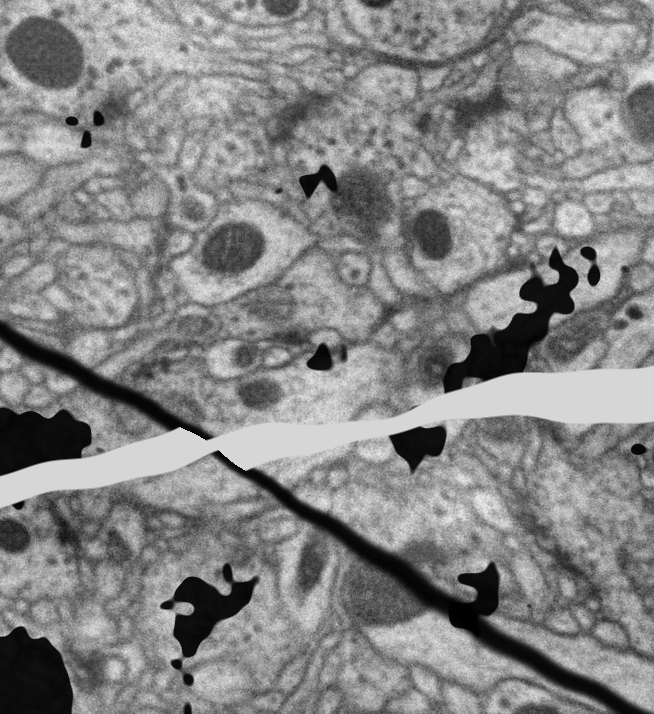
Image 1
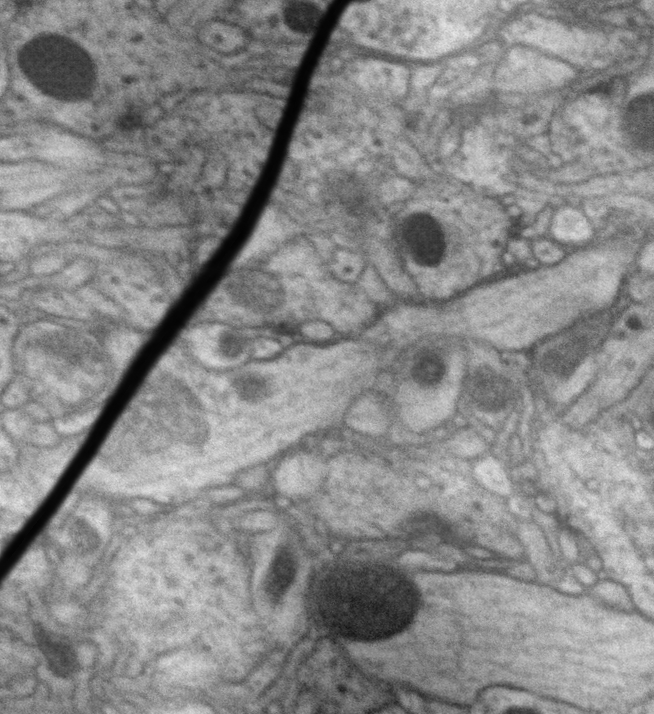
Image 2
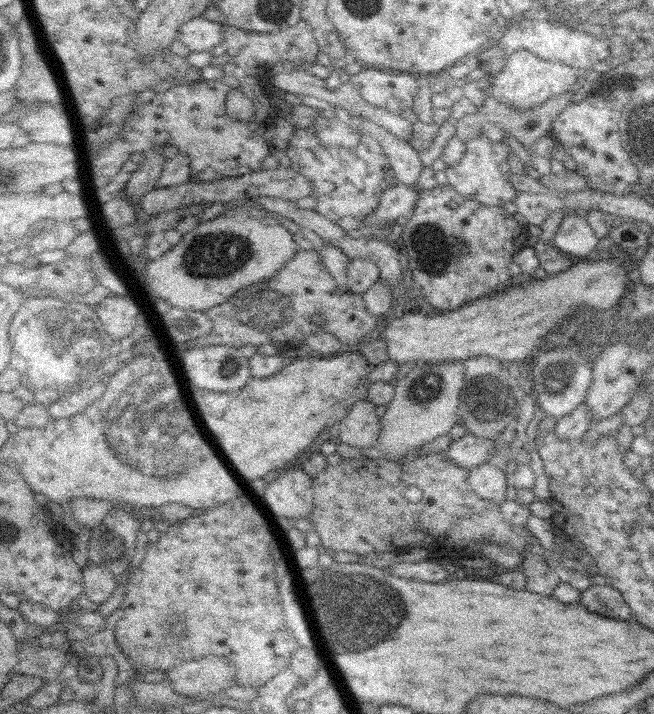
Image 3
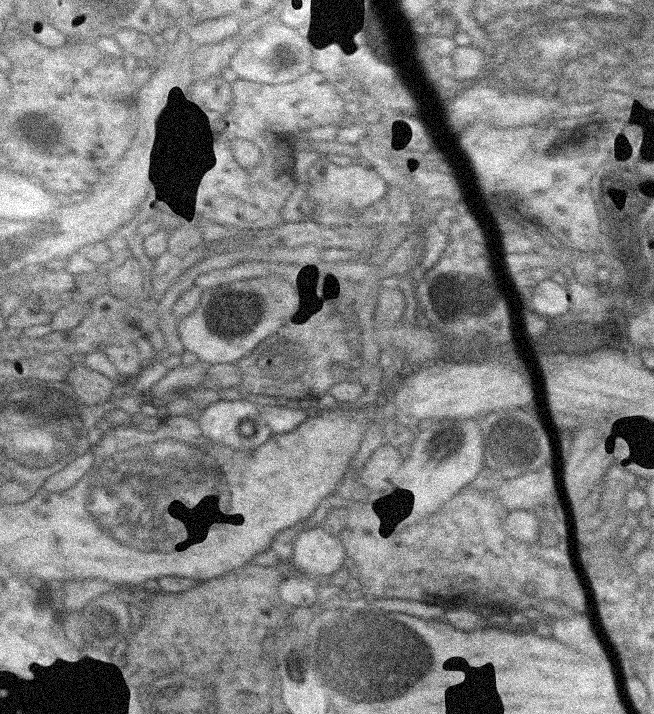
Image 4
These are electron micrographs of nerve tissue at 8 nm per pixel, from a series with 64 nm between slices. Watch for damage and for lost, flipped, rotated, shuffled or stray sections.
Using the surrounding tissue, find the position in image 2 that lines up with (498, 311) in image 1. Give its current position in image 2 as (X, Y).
(495, 317)

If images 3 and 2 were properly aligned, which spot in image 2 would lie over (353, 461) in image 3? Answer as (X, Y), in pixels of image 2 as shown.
(360, 446)

